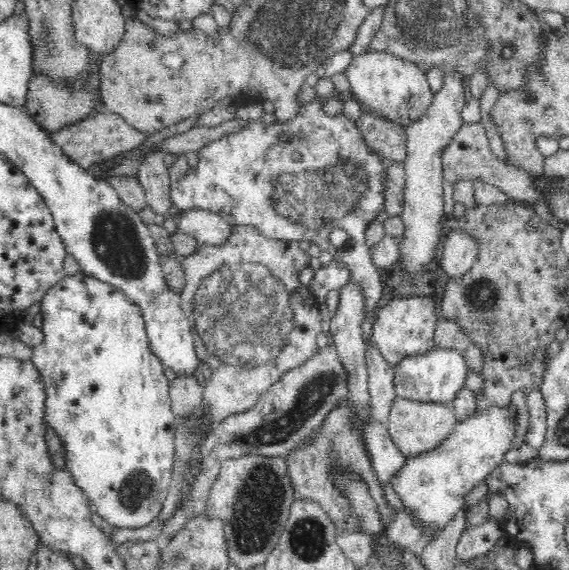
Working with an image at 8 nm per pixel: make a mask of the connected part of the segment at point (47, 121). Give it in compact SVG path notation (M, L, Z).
M82 71L72 79L52 79L45 72L34 74L27 83L23 109L47 135L60 133L66 126L106 111L98 87L89 87L90 78L90 71Z

